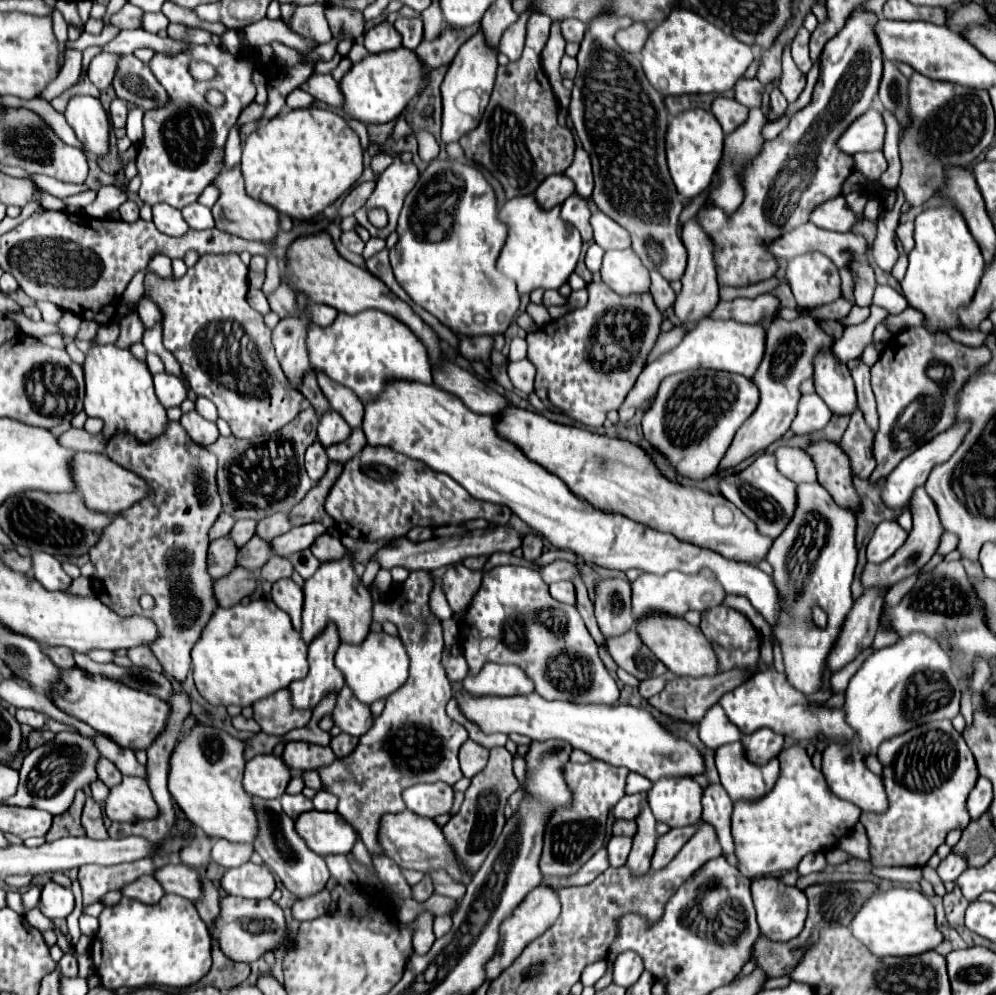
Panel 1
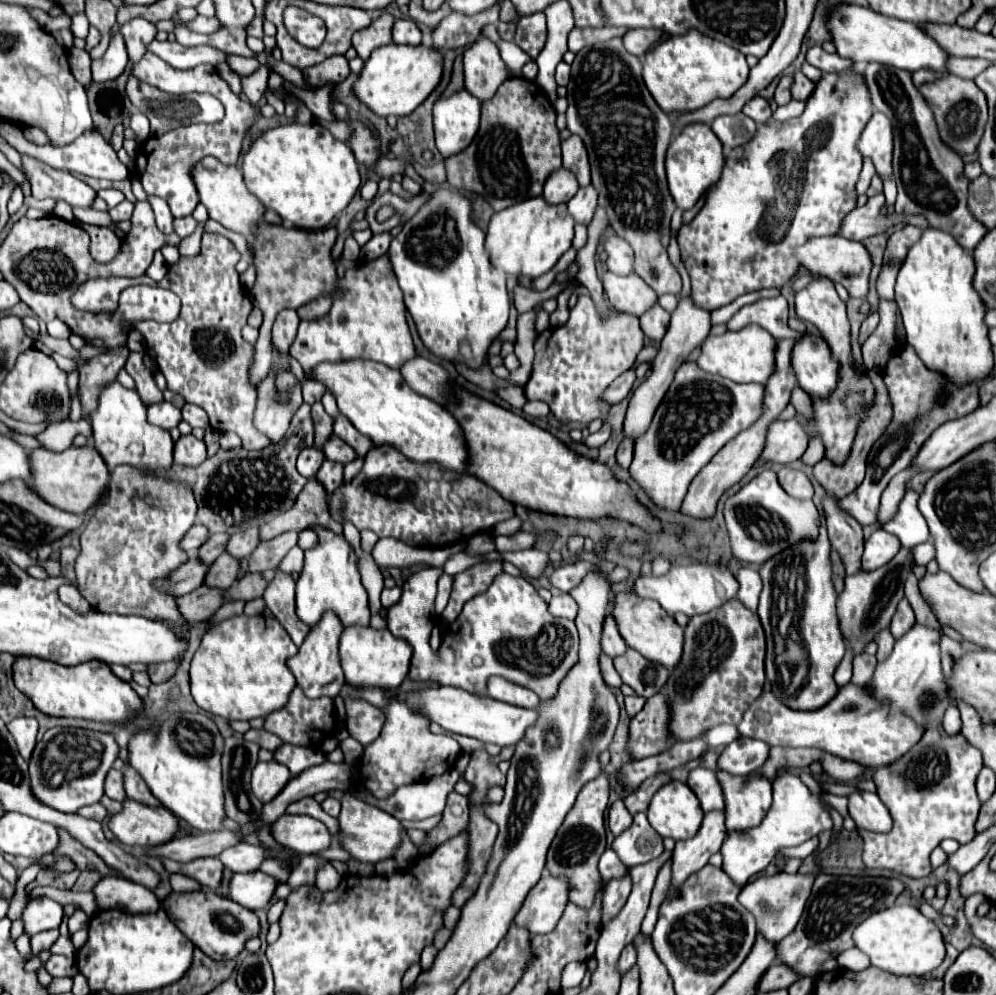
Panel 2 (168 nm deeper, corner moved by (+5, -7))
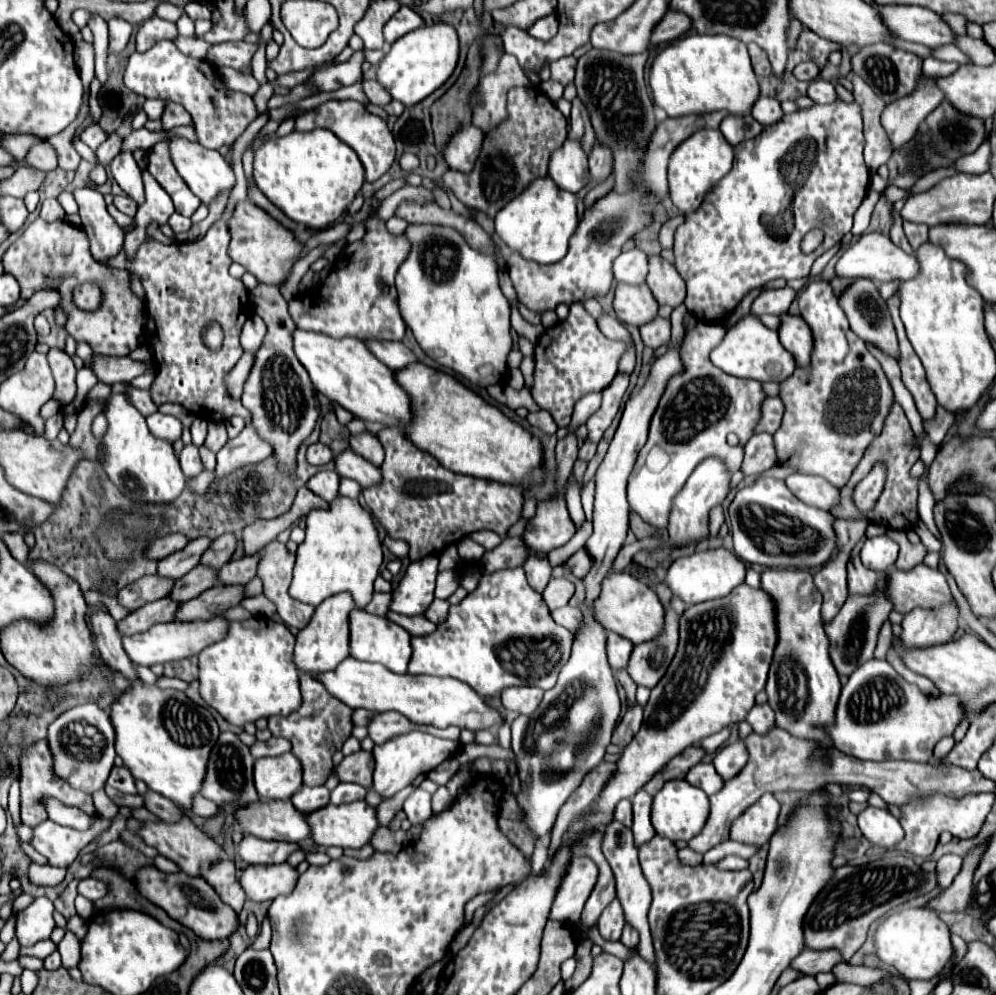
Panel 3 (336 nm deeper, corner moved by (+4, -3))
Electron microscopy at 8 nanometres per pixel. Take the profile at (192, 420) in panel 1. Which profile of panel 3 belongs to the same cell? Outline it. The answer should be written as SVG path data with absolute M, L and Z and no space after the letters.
M193 443L185 445L183 451L179 453L179 463L181 463L185 477L197 477L203 471L203 463L201 463L197 445L193 445Z

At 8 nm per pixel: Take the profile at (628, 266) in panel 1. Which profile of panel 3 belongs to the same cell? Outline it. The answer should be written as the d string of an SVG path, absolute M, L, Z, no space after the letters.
M617 283L615 297L613 297L613 309L619 321L641 327L649 323L653 317L657 317L659 303L655 301L647 283L643 285Z

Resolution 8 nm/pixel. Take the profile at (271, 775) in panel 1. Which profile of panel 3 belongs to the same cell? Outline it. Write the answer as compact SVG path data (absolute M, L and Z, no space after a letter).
M293 753L255 761L255 787L261 799L289 799L301 781L301 767Z

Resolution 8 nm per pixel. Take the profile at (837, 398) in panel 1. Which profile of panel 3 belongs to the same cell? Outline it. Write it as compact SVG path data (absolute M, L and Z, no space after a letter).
M783 313L781 327L779 327L779 339L781 339L781 345L793 355L797 367L811 365L811 353L815 345L813 331L801 317Z

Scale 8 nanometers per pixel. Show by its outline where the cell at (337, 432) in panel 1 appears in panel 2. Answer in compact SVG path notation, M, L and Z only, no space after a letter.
M332 435L330 439L328 439L328 443L324 445L324 455L326 455L326 459L328 461L334 461L334 463L342 463L342 465L346 465L346 463L352 463L358 455L356 455L356 451L350 447L350 445L346 445L346 443L342 443L342 439L338 439L336 435Z

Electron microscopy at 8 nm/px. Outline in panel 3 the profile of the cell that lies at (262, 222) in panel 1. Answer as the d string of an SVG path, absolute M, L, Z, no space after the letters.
M169 137L169 143L171 143L169 151L171 151L171 159L175 163L175 169L179 171L179 175L183 177L183 181L189 185L189 189L205 205L211 205L221 191L231 191L235 187L235 173L233 173L231 165L221 157L219 151L205 149L199 143L187 141L183 137Z

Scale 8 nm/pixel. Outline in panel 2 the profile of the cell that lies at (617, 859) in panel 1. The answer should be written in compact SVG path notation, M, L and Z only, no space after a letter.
M646 813L634 815L634 823L630 825L630 829L618 835L612 847L622 859L622 863L626 863L626 867L630 869L648 863L650 859L656 859L664 851L662 837L652 829L652 825L646 819Z

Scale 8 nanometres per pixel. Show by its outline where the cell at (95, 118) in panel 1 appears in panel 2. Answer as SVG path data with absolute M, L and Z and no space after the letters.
M94 129L82 137L78 137L76 141L72 141L70 145L64 147L56 147L54 151L30 151L28 155L32 155L34 159L54 167L54 169L66 169L66 171L76 171L88 177L96 177L96 179L108 179L108 181L124 181L130 177L128 169L124 163L120 163L120 159L116 157L116 151L110 147L108 141L104 141L104 137Z

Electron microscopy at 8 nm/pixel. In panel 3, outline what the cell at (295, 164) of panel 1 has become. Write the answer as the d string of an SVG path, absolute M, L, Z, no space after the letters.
M313 129L263 141L255 151L253 177L259 191L289 219L321 231L343 217L365 181L365 171L349 145L327 129Z

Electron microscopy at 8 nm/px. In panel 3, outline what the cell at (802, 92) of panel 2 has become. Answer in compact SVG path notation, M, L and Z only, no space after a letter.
M815 79L809 83L807 87L807 95L815 101L815 103L831 103L831 99L835 99L835 87L829 81L823 79Z

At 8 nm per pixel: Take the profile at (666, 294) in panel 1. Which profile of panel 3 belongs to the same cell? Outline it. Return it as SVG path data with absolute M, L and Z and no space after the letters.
M655 317L653 321L641 325L639 331L641 331L643 343L649 345L651 349L657 349L657 347L669 343L669 339L671 339L671 321L663 319L663 317Z

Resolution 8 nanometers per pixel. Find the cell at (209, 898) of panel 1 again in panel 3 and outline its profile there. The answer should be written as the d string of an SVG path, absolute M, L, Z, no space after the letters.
M157 855L157 857L155 857L155 867L157 867L159 871L163 871L163 873L177 873L177 871L179 871L179 867L177 867L171 859L167 859L167 857L163 857L163 855Z

